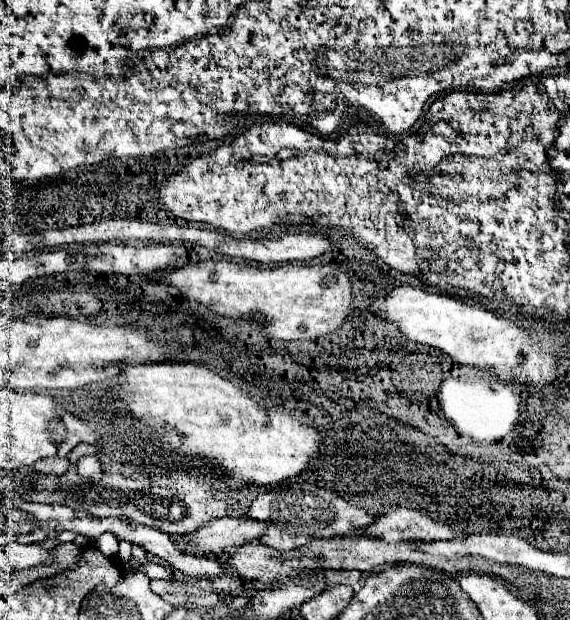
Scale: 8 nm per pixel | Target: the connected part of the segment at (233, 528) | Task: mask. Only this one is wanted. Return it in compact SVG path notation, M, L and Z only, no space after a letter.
M214 518L194 534L186 536L184 544L178 544L184 552L218 554L230 546L256 544L264 534L266 524L250 518Z

